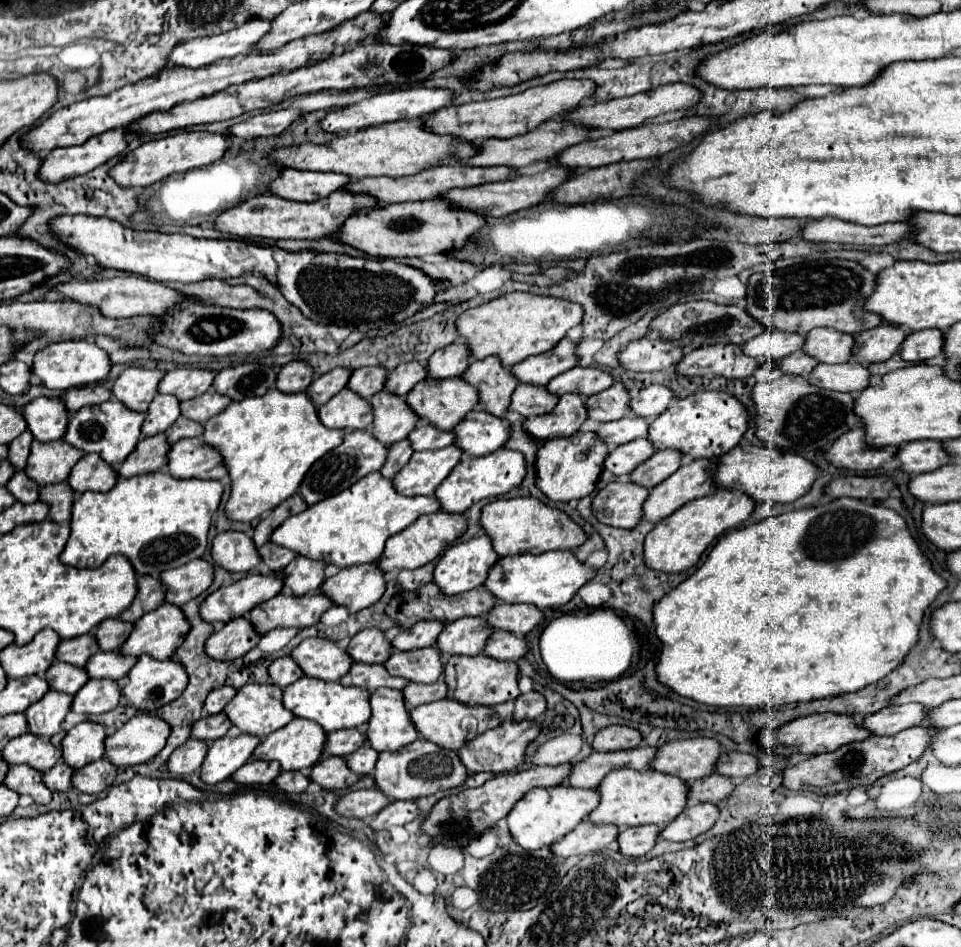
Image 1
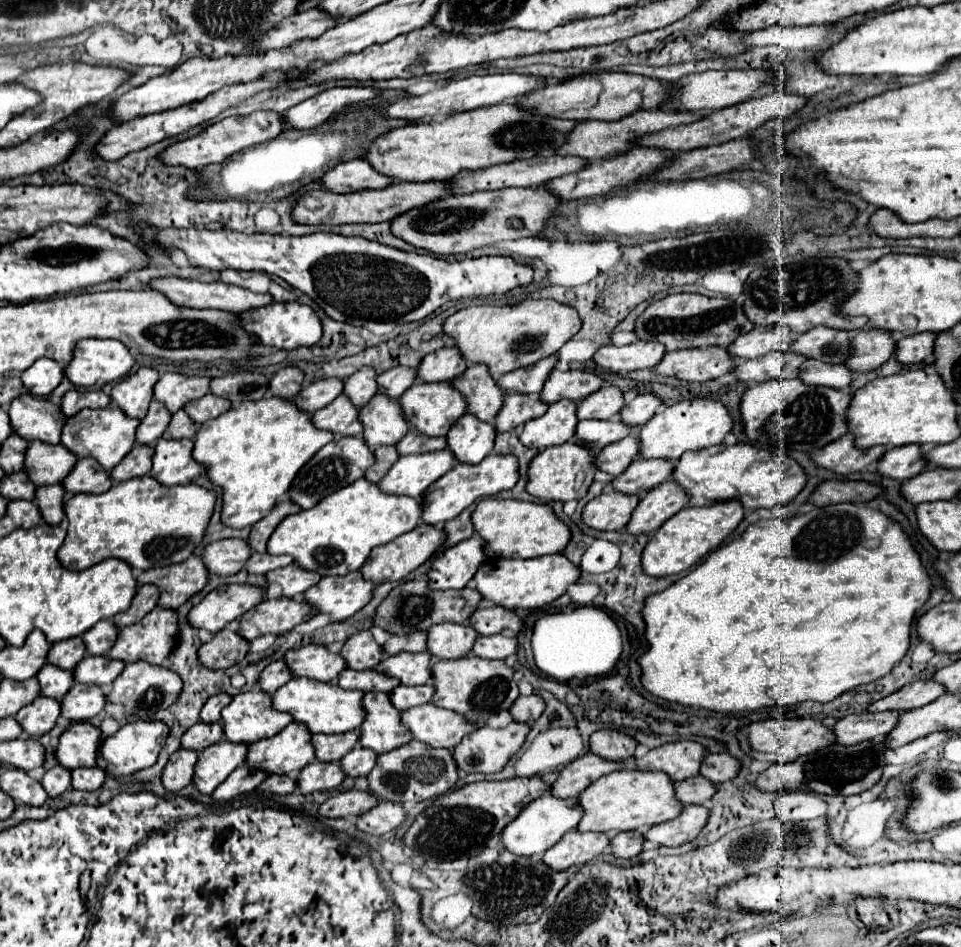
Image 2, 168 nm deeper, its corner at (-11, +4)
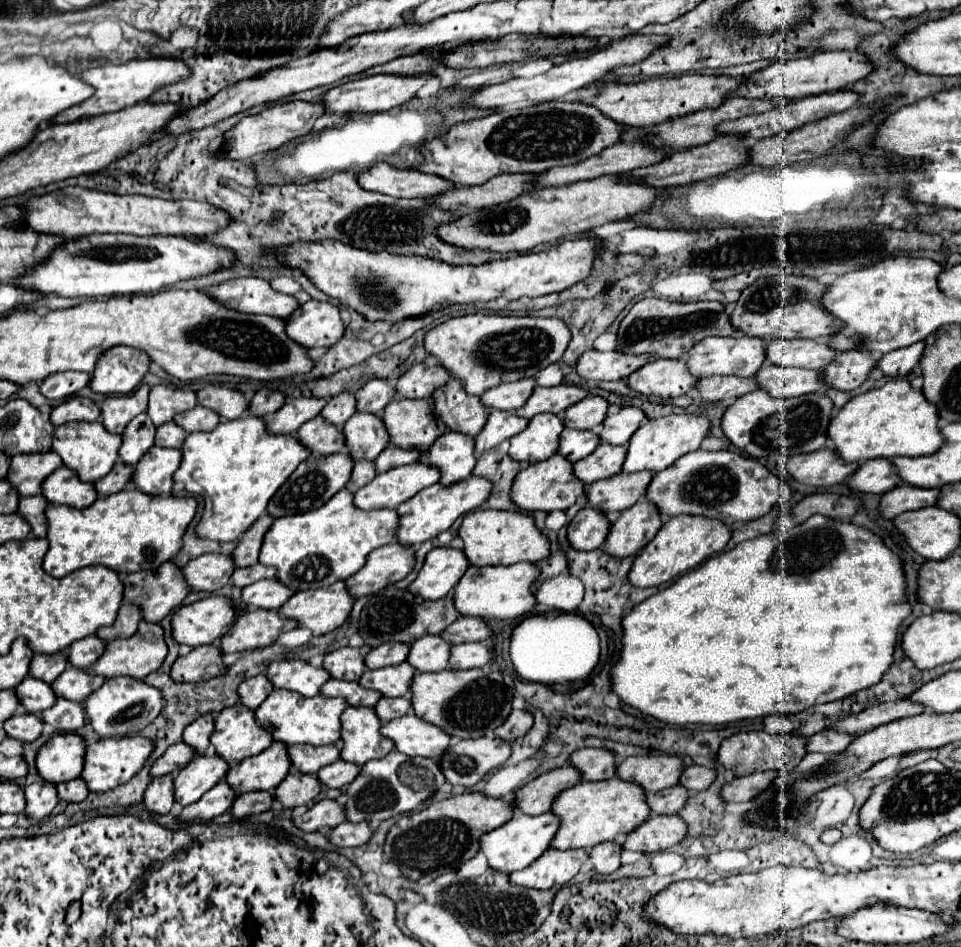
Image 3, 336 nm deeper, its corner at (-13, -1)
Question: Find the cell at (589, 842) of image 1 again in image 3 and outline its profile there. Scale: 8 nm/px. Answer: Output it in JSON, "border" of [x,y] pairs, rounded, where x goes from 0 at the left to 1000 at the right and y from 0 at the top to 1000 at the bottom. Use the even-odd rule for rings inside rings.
{"border":[[[571,897],[563,907],[555,909],[548,918],[532,922],[532,932],[555,939],[573,939],[575,935],[592,932],[613,907],[611,897]]]}

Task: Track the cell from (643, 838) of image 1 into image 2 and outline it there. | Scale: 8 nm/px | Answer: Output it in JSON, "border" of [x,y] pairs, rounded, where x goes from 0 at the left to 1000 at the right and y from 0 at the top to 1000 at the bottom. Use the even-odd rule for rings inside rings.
{"border":[[[652,879],[652,881],[640,881],[634,887],[636,902],[640,906],[659,906],[667,900],[669,881],[667,879]]]}

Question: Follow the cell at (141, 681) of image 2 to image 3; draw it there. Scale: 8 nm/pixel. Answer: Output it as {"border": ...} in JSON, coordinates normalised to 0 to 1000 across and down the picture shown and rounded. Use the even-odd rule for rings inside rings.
{"border":[[[128,713],[126,717],[111,717],[105,728],[101,728],[93,738],[88,740],[88,753],[95,761],[97,770],[105,778],[126,778],[126,776],[138,776],[151,770],[170,749],[170,734],[168,728],[147,719],[147,717],[134,717]]]}

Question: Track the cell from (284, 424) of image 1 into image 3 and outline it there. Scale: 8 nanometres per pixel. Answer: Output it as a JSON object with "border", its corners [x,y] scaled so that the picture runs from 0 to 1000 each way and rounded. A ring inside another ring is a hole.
{"border":[[[253,438],[245,445],[230,445],[222,455],[197,457],[193,470],[188,472],[190,487],[182,499],[182,508],[188,508],[193,516],[201,523],[213,527],[213,542],[205,554],[205,565],[224,571],[245,571],[257,561],[276,540],[288,516],[301,506],[313,487],[317,487],[324,476],[311,468],[309,459],[286,459],[278,455],[278,445],[267,438]]]}

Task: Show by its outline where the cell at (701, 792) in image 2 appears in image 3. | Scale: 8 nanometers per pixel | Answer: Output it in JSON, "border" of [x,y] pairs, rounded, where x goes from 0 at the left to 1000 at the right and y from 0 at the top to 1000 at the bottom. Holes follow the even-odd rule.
{"border":[[[704,829],[704,831],[696,831],[692,835],[675,837],[673,848],[682,861],[700,861],[713,852],[717,842],[719,842],[717,833],[713,833],[711,829]]]}

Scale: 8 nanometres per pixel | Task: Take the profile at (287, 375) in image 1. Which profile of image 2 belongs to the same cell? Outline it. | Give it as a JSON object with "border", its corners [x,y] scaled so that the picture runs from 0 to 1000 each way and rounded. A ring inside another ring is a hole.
{"border":[[[305,386],[292,389],[280,401],[280,414],[284,418],[292,418],[294,422],[303,422],[307,420],[307,416],[311,416],[315,401],[317,401],[317,395],[311,389],[305,389]]]}

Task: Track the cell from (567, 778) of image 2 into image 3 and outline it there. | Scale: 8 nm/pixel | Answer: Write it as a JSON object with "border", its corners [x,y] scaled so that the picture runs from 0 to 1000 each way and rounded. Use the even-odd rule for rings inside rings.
{"border":[[[596,808],[569,814],[538,835],[536,839],[538,854],[542,854],[548,861],[569,859],[575,852],[575,846],[582,837],[605,825],[607,820]]]}

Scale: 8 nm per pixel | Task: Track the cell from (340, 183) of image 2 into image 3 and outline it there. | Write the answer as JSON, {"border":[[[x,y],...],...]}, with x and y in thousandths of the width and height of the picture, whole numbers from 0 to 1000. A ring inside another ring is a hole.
{"border":[[[392,172],[384,181],[371,185],[371,193],[380,202],[401,204],[407,208],[451,208],[471,197],[471,193],[463,193],[463,189],[455,189],[455,185],[442,185],[432,178],[413,178],[405,172]]]}

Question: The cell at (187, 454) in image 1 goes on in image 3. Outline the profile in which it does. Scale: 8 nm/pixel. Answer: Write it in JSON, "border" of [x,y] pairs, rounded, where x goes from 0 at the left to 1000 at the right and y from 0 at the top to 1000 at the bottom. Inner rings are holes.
{"border":[[[157,472],[140,491],[138,510],[145,518],[155,523],[176,523],[180,514],[180,499],[188,491],[186,474]]]}

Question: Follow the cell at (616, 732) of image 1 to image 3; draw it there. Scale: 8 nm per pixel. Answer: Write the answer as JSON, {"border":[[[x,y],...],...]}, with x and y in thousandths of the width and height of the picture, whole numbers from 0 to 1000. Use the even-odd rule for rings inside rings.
{"border":[[[602,791],[594,797],[596,810],[609,818],[611,825],[625,825],[625,823],[638,823],[642,816],[642,797],[636,791]]]}

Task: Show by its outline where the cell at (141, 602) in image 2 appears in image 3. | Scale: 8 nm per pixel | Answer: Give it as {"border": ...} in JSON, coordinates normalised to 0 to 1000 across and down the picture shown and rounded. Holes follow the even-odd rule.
{"border":[[[128,635],[124,649],[122,649],[122,656],[116,662],[105,662],[101,666],[101,673],[107,677],[116,677],[116,675],[124,675],[124,673],[136,673],[143,666],[143,660],[147,654],[149,654],[147,643],[134,635]]]}

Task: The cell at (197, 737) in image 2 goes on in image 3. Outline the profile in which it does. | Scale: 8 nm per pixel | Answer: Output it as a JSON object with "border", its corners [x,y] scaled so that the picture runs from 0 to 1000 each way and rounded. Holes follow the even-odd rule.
{"border":[[[190,782],[178,787],[170,799],[165,799],[161,804],[161,808],[157,810],[157,818],[165,820],[165,818],[174,818],[174,816],[186,816],[201,799],[205,797],[205,793],[201,793],[201,789],[195,789]]]}

